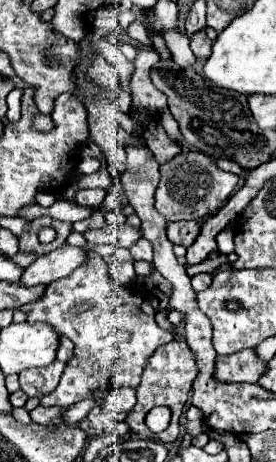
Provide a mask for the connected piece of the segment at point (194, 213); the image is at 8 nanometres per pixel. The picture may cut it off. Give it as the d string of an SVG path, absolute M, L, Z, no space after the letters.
M184 151L180 157L174 157L160 165L160 183L156 189L154 207L168 221L202 219L218 211L230 199L236 185L238 175L218 169L208 155L198 151Z

